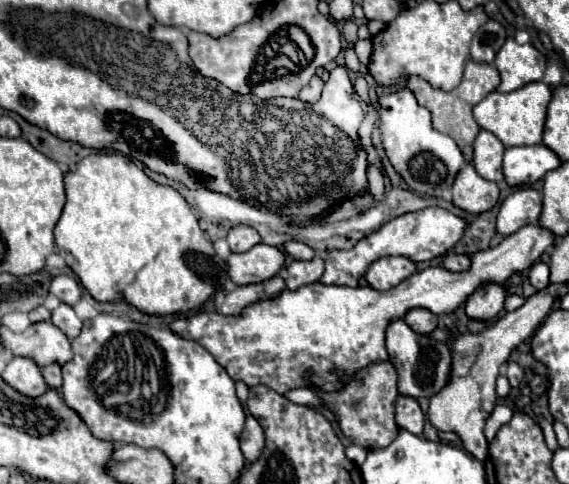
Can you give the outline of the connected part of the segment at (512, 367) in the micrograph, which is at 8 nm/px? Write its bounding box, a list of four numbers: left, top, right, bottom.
[507,362,523,386]

